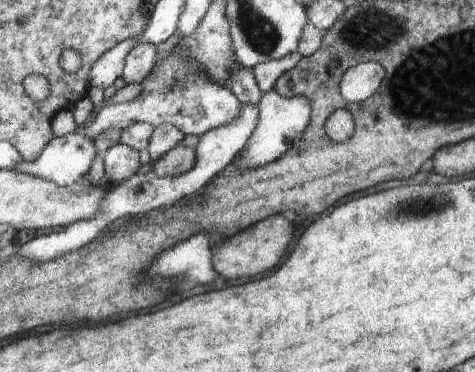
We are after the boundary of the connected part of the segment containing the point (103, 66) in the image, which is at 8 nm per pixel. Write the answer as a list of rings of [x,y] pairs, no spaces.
[[[140,36],[121,41],[114,49],[100,57],[89,75],[89,87],[110,87],[123,75],[126,60]]]

